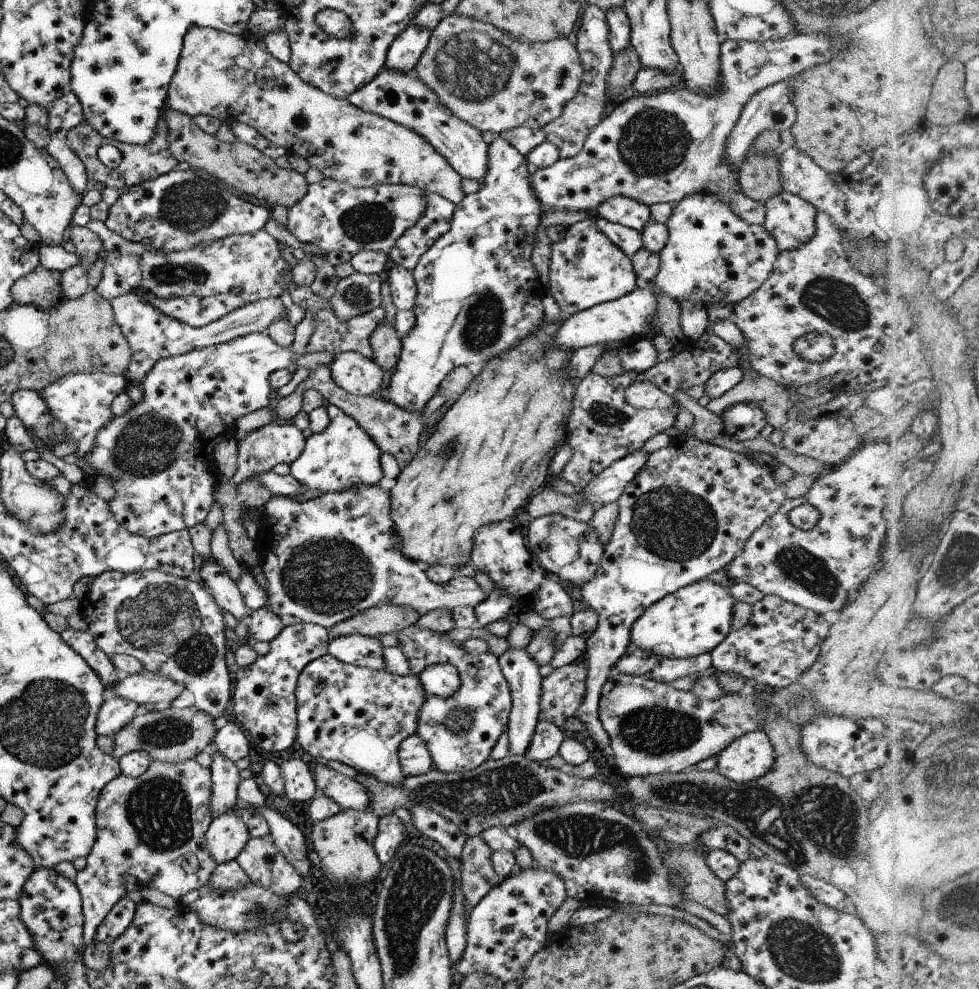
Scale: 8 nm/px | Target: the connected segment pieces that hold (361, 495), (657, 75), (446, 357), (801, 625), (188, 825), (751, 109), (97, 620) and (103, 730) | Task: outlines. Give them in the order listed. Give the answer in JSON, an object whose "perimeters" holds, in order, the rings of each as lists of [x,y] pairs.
{"perimeters":[[[[378,484],[350,486],[345,490],[323,493],[320,496],[303,502],[296,501],[291,497],[284,497],[283,495],[272,495],[272,497],[259,509],[257,517],[258,521],[261,523],[258,539],[260,554],[259,565],[266,578],[266,600],[270,611],[277,616],[284,626],[313,623],[322,626],[323,628],[330,629],[334,624],[351,618],[354,614],[357,614],[362,610],[386,604],[411,607],[420,615],[423,615],[428,610],[437,610],[437,608],[448,608],[449,610],[459,606],[473,608],[487,596],[481,591],[472,578],[459,576],[459,574],[450,578],[445,584],[435,584],[434,582],[431,582],[425,576],[425,566],[423,564],[410,560],[410,558],[406,557],[399,549],[396,549],[396,544],[399,545],[400,540],[396,540],[394,536],[393,521],[390,517],[390,494],[387,491],[384,492]]],[[[677,64],[677,68],[671,74],[656,68],[642,67],[636,72],[632,80],[630,93],[639,95],[651,94],[655,91],[675,88],[681,85],[683,81],[679,64]]],[[[501,137],[495,138],[487,145],[486,149],[486,173],[479,182],[477,192],[472,195],[465,195],[461,202],[454,205],[454,211],[450,220],[450,227],[418,258],[415,268],[412,270],[412,277],[416,286],[416,295],[413,303],[414,323],[410,326],[407,334],[399,338],[401,350],[395,366],[386,375],[385,387],[387,388],[388,402],[395,407],[406,410],[408,413],[422,413],[427,401],[436,394],[439,383],[447,376],[447,373],[458,366],[479,368],[496,354],[507,352],[509,348],[516,345],[522,338],[525,338],[531,331],[536,331],[544,320],[541,307],[541,291],[539,282],[535,281],[536,274],[533,270],[530,254],[534,245],[534,232],[538,228],[540,213],[543,211],[542,204],[538,202],[533,194],[528,179],[531,173],[524,156],[521,156],[511,145],[508,145]]],[[[763,595],[750,607],[749,620],[741,628],[730,629],[727,636],[708,652],[710,673],[735,675],[773,690],[786,687],[815,662],[830,624],[822,615],[775,595]]],[[[194,758],[179,764],[151,760],[143,774],[135,778],[119,774],[101,788],[94,808],[96,837],[85,856],[85,867],[76,871],[72,880],[82,906],[82,948],[93,941],[94,932],[105,913],[125,896],[123,876],[133,876],[141,886],[156,888],[178,900],[208,882],[217,866],[204,847],[204,834],[211,820],[208,811],[210,788],[210,770],[197,764]]],[[[788,79],[758,90],[741,109],[739,118],[726,140],[724,154],[722,155],[723,160],[731,163],[732,167],[738,170],[741,161],[752,144],[752,140],[757,134],[765,129],[777,130],[777,132],[787,130],[794,123],[795,117],[796,110],[792,102],[792,84]]],[[[142,570],[129,574],[123,574],[119,571],[105,571],[92,578],[89,590],[79,600],[79,614],[84,617],[87,623],[86,631],[92,636],[96,648],[106,653],[109,658],[116,654],[132,656],[141,663],[143,670],[169,677],[171,680],[183,684],[184,688],[193,694],[193,705],[198,709],[206,712],[214,719],[222,715],[225,706],[227,706],[227,702],[229,702],[229,697],[231,696],[229,692],[231,692],[233,683],[229,680],[229,672],[225,667],[225,660],[223,659],[223,655],[225,654],[225,636],[223,635],[225,624],[222,616],[223,610],[216,605],[208,588],[200,580],[191,581],[181,577],[174,577],[173,575],[162,573],[161,571]]],[[[106,694],[96,714],[95,736],[112,737],[134,717],[133,712],[137,706],[138,704],[132,700]]]]}

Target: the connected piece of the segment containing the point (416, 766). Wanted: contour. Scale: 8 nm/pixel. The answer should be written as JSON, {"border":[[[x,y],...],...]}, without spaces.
{"border":[[[406,736],[397,747],[397,760],[401,772],[406,777],[425,774],[429,769],[434,768],[426,749],[418,736]]]}

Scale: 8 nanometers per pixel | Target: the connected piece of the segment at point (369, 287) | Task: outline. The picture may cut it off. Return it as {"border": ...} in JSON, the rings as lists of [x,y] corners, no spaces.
{"border":[[[354,272],[339,279],[334,293],[328,298],[335,316],[340,321],[348,321],[379,307],[381,276]]]}

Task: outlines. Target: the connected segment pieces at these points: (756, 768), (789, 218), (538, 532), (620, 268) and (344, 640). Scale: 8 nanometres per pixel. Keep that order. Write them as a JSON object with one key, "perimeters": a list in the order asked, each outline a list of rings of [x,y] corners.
{"perimeters":[[[[757,729],[733,739],[716,756],[716,771],[727,780],[744,783],[762,777],[774,761],[767,735]]],[[[781,191],[764,202],[763,228],[773,237],[778,252],[805,244],[815,230],[815,207],[794,194]]],[[[555,513],[534,518],[526,530],[528,551],[544,572],[570,582],[577,590],[594,577],[604,546],[586,522]]],[[[591,218],[569,225],[557,242],[550,243],[547,292],[565,314],[571,315],[630,293],[636,288],[635,279],[630,258],[595,226]]],[[[359,633],[341,635],[330,639],[328,654],[345,664],[373,670],[384,669],[383,659],[380,655],[382,647],[377,639]]]]}

